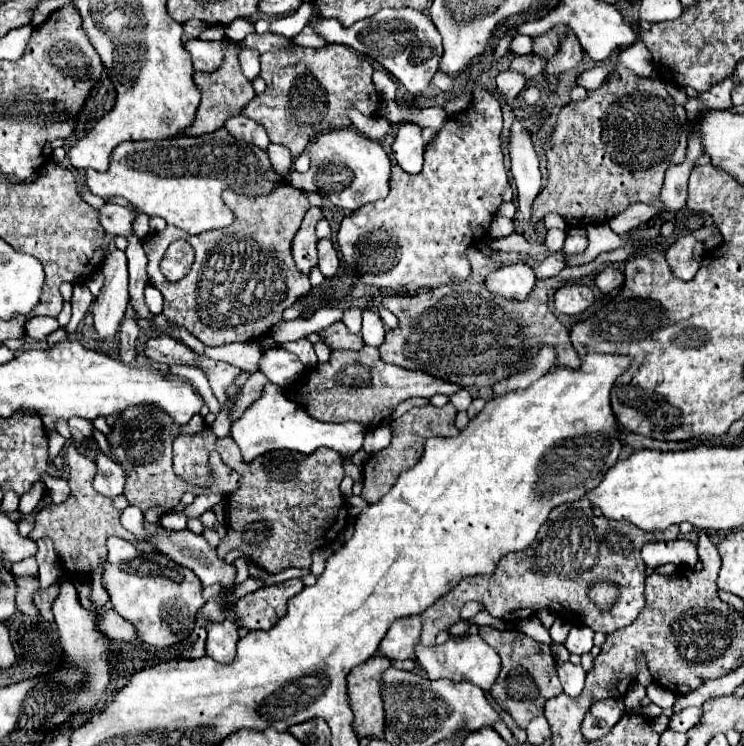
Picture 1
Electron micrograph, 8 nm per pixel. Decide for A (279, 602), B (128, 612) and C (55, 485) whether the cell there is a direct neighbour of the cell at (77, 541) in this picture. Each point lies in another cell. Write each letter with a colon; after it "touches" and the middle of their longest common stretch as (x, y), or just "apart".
A: apart
B: touches (128, 542)
C: touches (67, 496)

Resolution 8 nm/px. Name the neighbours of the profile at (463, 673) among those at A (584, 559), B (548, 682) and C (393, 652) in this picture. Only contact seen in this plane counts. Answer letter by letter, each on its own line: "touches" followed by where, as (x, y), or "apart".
A: touches (426, 645)
B: touches (497, 653)
C: touches (414, 650)

